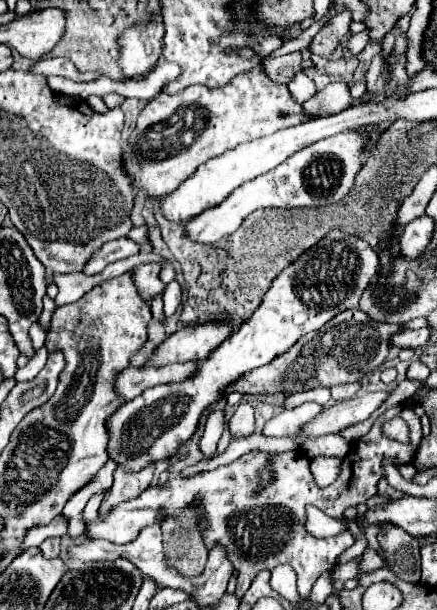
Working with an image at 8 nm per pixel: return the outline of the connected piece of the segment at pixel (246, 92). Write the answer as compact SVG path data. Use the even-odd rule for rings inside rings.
M259 65L247 73L235 75L225 87L187 87L185 91L167 95L159 93L145 105L137 119L137 127L129 135L121 165L131 185L149 199L159 199L183 183L205 159L213 159L245 141L273 135L273 131L309 121L303 105L295 103L285 85L273 83ZM287 111L287 117L281 115Z

